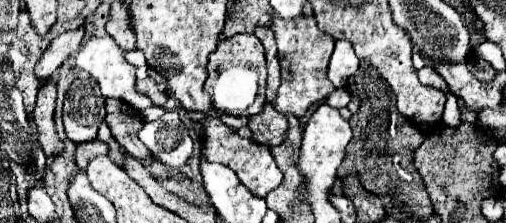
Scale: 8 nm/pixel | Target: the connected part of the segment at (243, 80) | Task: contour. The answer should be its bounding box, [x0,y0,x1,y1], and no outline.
[204,34,266,116]

